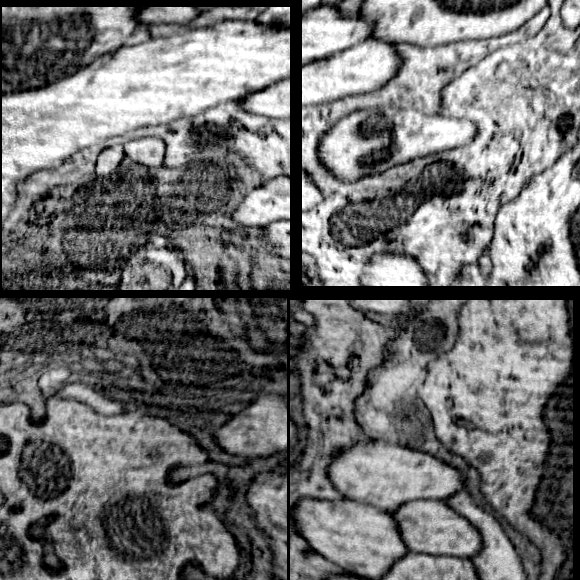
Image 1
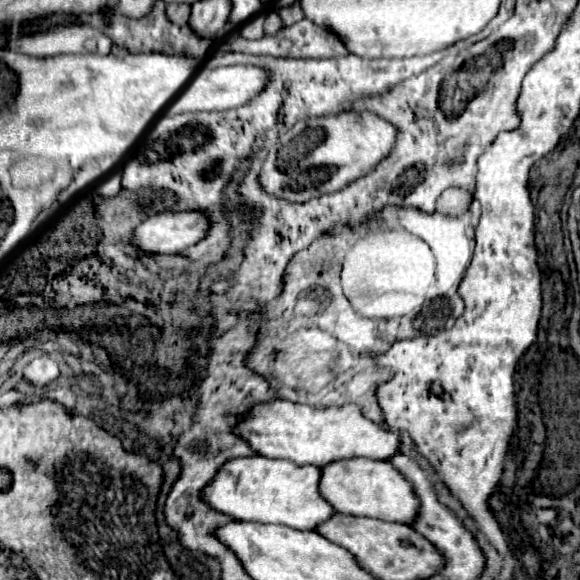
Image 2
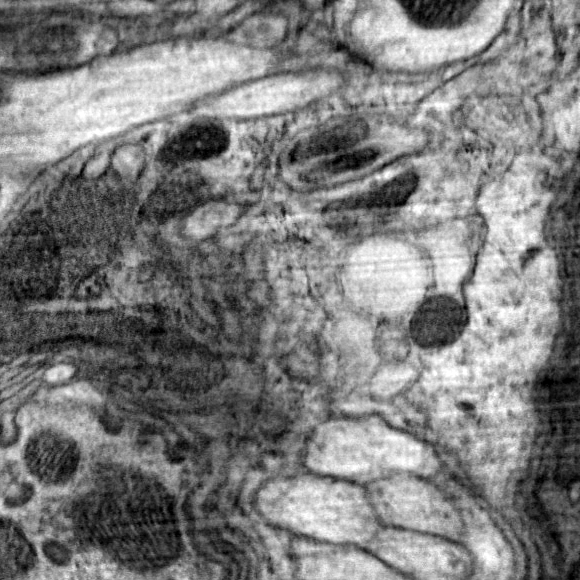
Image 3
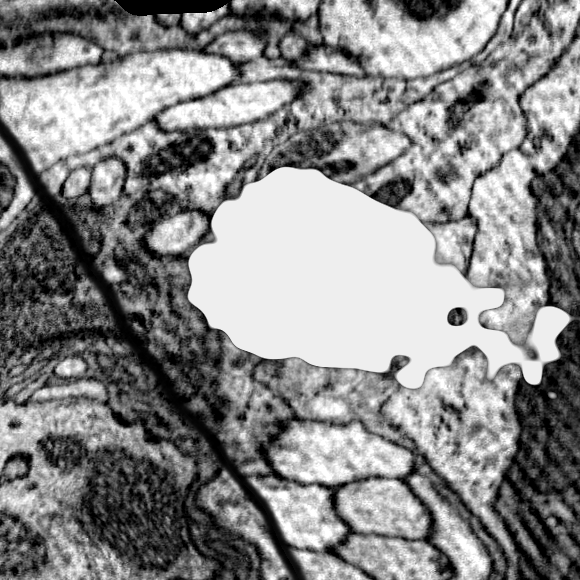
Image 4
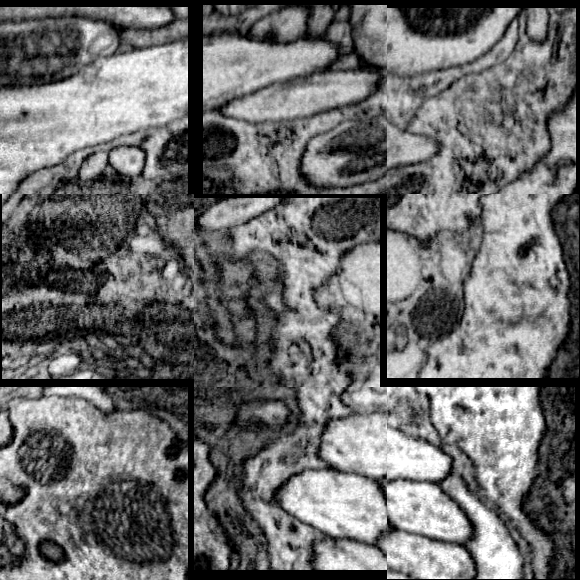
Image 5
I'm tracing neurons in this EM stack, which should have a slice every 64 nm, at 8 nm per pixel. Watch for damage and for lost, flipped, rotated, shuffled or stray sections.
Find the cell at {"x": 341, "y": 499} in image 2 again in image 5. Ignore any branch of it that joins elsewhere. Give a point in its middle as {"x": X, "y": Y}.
{"x": 420, "y": 508}

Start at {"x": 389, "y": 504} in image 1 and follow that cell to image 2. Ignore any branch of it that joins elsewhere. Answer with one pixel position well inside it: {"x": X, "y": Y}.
{"x": 311, "y": 437}

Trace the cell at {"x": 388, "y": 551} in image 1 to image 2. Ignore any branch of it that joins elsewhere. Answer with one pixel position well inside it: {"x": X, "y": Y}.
{"x": 264, "y": 490}

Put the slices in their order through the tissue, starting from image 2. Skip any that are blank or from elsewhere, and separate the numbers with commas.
2, 4, 3, 5, 1

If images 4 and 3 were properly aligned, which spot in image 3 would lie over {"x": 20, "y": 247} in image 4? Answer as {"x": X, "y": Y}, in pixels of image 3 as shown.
{"x": 4, "y": 256}

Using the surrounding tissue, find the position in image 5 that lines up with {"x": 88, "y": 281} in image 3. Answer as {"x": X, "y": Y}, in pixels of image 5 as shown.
{"x": 90, "y": 273}

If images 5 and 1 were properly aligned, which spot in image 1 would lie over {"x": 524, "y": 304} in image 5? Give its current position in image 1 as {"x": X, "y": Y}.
{"x": 517, "y": 331}

